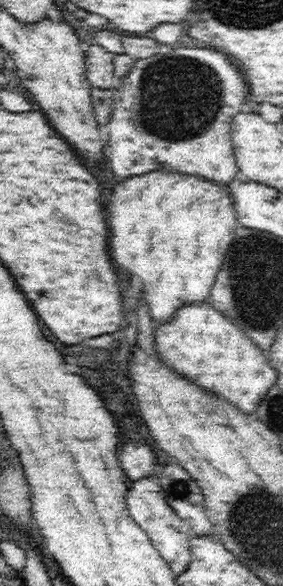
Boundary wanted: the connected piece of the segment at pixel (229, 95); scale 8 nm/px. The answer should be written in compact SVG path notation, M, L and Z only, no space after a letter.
M175 48L175 52L168 55L154 54L149 58L135 61L135 66L129 70L120 82L114 85L113 92L115 96L114 111L110 116L111 120L103 127L103 134L110 150L110 154L107 156L108 166L119 179L145 175L153 171L177 171L187 173L187 175L199 175L203 179L209 179L215 181L215 183L225 183L226 185L233 180L238 172L238 166L234 157L234 148L232 147L231 120L233 120L235 114L241 112L241 106L246 102L245 98L249 94L249 84L247 84L247 78L243 76L243 72L239 70L239 66L235 66L229 56L223 56L223 52L217 52L217 50L211 52L209 48Z

